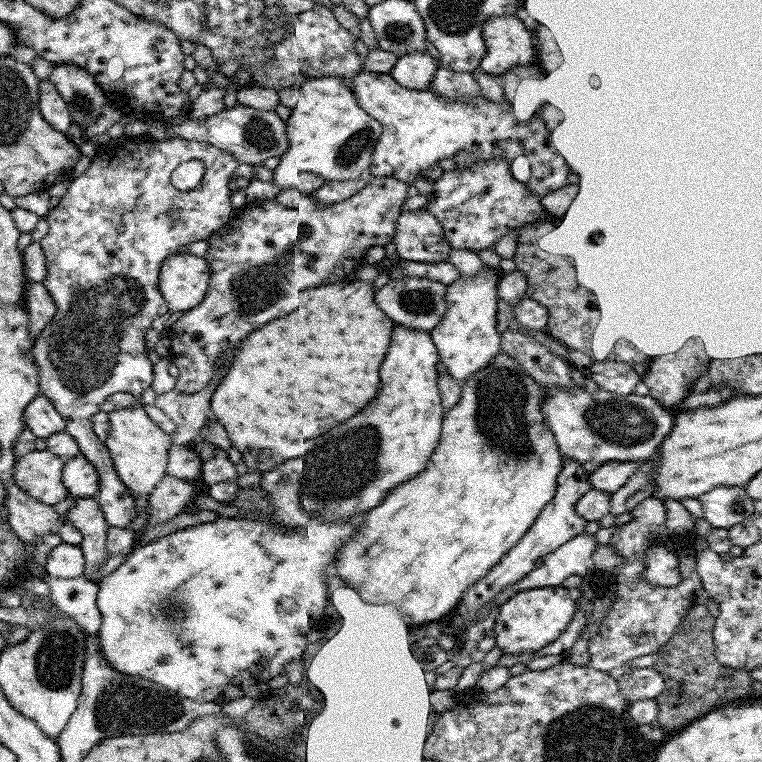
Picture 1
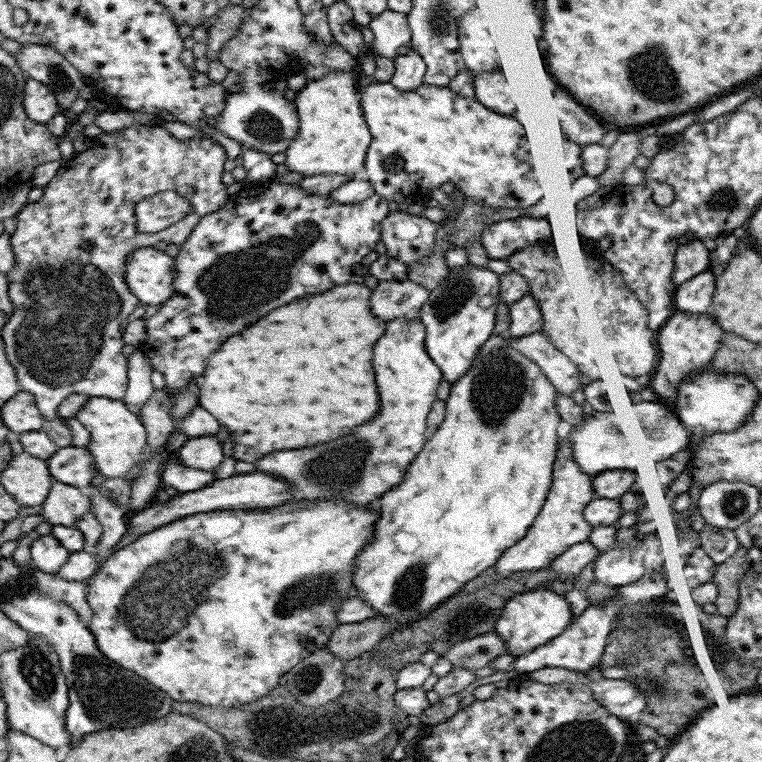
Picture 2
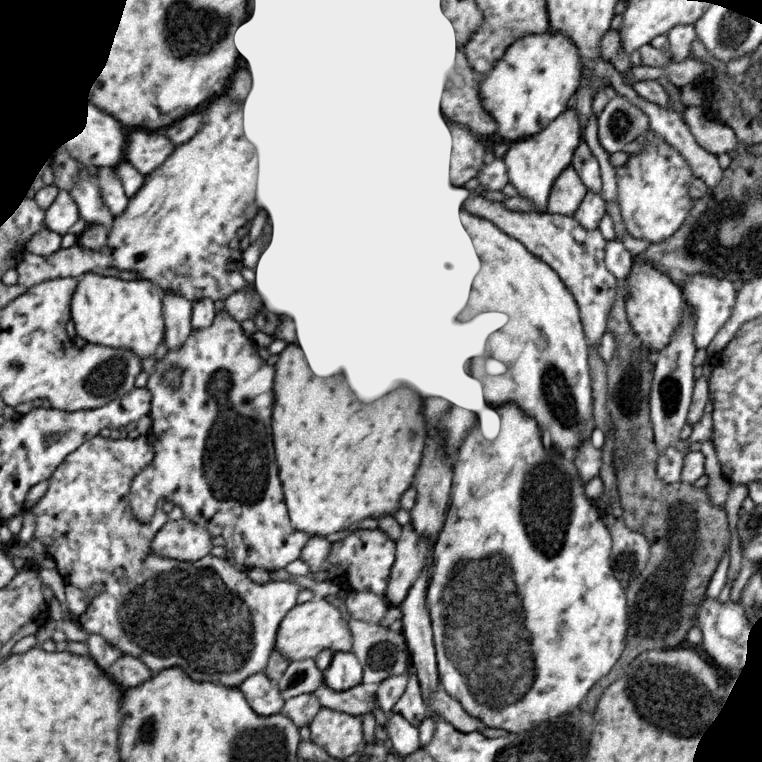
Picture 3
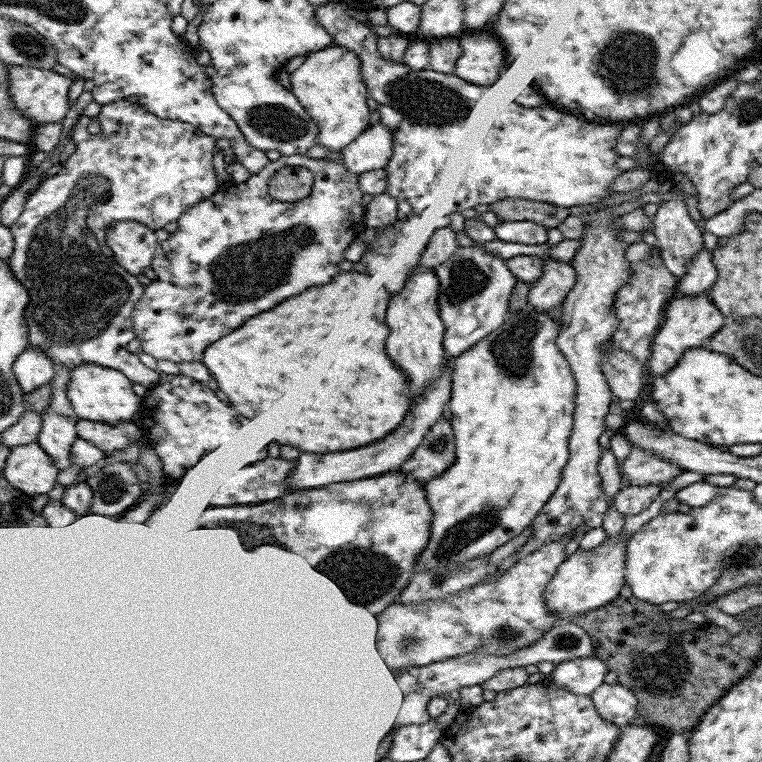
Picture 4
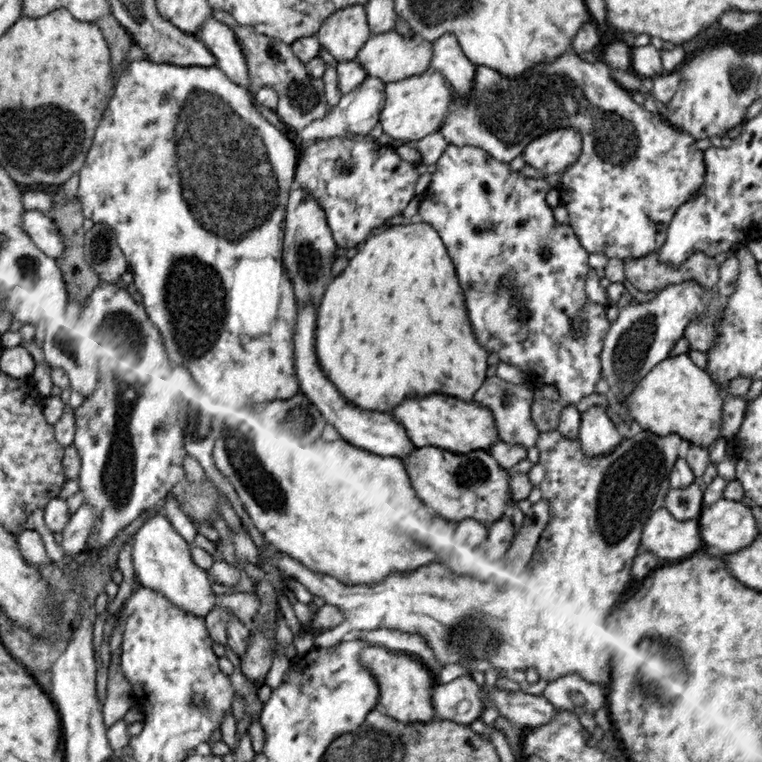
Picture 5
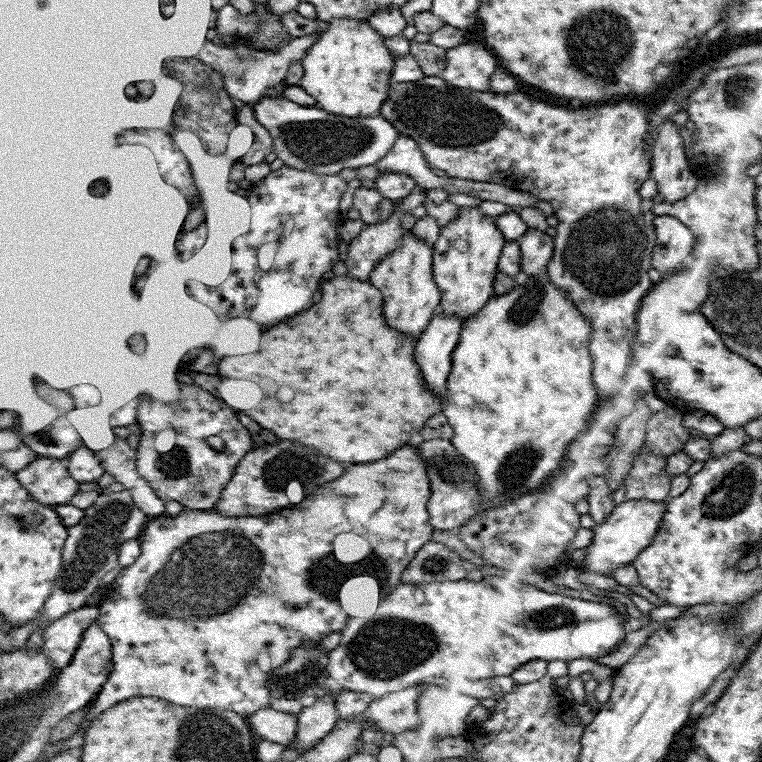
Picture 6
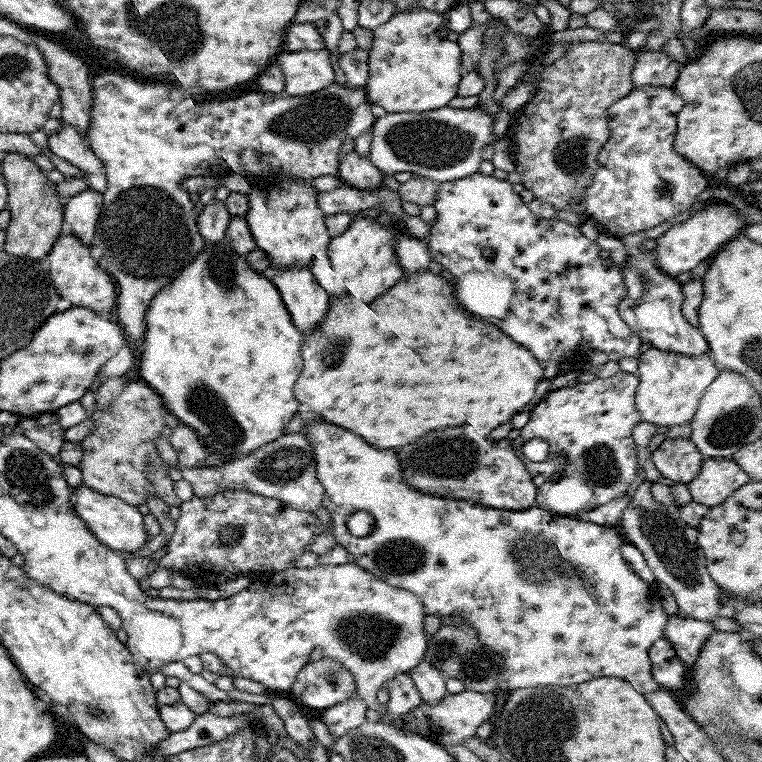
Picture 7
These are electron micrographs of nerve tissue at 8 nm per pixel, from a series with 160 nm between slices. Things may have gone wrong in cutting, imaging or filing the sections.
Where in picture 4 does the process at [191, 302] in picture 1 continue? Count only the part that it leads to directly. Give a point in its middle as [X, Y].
[133, 244]

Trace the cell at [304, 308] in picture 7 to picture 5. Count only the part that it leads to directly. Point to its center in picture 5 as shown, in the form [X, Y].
[375, 433]

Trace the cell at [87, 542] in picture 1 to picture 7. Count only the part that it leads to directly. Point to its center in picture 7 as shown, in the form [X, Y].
[728, 415]

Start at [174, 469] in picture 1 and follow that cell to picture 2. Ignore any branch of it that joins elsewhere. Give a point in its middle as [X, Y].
[187, 479]

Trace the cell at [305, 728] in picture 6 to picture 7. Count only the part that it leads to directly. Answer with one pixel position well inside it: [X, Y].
[429, 683]

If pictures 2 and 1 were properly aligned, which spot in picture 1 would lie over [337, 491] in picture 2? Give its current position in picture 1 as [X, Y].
[346, 480]

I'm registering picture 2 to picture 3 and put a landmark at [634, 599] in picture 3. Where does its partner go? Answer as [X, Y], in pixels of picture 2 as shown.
[271, 703]

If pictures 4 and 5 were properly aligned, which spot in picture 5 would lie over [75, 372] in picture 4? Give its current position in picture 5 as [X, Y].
[428, 91]

